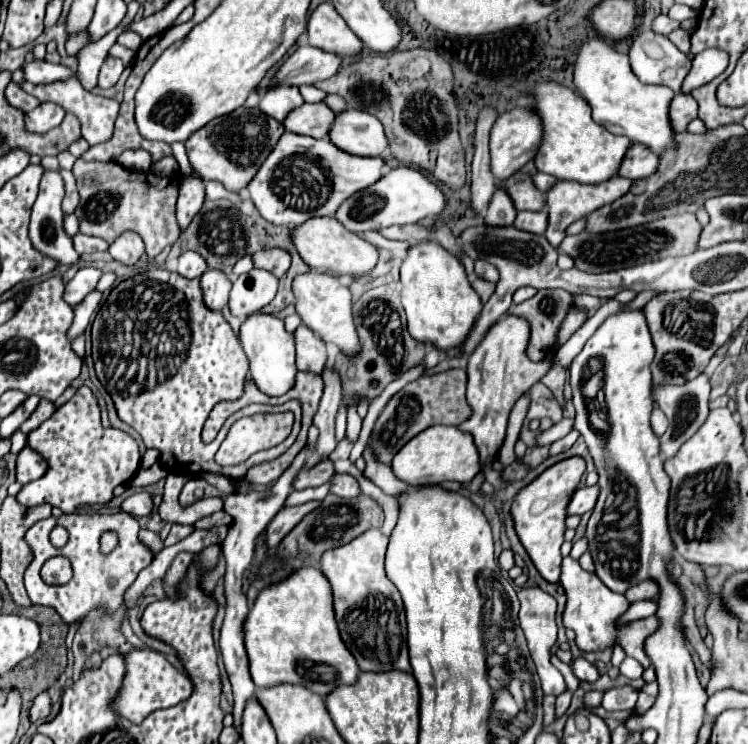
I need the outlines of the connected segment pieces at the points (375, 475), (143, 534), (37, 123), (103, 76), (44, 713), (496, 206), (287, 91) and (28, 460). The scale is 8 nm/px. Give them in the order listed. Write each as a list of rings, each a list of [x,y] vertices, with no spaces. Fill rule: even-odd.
[[[370,449],[364,451],[364,459],[366,459],[366,469],[364,469],[366,477],[370,477],[386,495],[392,495],[392,497],[394,497],[396,491],[400,491],[400,489],[406,491],[406,483],[402,483],[402,481],[392,473],[392,469],[390,469],[388,465],[380,465],[376,459],[372,459]]]
[[[142,529],[140,531],[140,539],[152,549],[152,553],[156,555],[162,547],[164,547],[164,541],[160,539],[160,535],[158,533],[154,533],[154,531],[148,531],[148,529]]]
[[[40,103],[34,111],[26,113],[26,129],[32,133],[46,133],[58,127],[64,119],[64,111],[56,103]]]
[[[106,57],[106,59],[104,59],[104,65],[102,65],[102,69],[100,69],[100,75],[98,75],[98,85],[100,85],[102,89],[112,87],[112,85],[118,81],[118,77],[122,75],[122,71],[124,71],[122,59]]]
[[[40,693],[34,699],[34,705],[30,709],[30,719],[32,721],[42,719],[42,717],[48,717],[48,713],[50,713],[50,697],[48,697],[48,693]]]
[[[496,189],[488,211],[486,211],[486,223],[488,225],[512,225],[516,217],[514,205],[510,205],[510,197],[502,193],[502,189]]]
[[[274,87],[260,99],[260,109],[274,117],[276,121],[284,121],[290,111],[304,103],[298,87]]]
[[[24,447],[16,459],[16,481],[20,485],[34,481],[46,473],[46,461],[30,447]]]

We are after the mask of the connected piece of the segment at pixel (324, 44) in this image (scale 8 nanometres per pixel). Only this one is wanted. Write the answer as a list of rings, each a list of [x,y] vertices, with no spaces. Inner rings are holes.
[[[332,3],[318,5],[316,11],[310,15],[308,43],[342,59],[356,57],[364,49],[362,41],[358,41],[358,37],[350,31],[350,27],[338,15]]]

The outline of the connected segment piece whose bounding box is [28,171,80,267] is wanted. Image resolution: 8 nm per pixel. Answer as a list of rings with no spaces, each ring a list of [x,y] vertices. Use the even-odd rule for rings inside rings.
[[[46,171],[42,175],[42,181],[40,181],[40,193],[38,193],[38,199],[32,207],[28,228],[29,238],[34,249],[38,249],[38,253],[46,253],[46,257],[54,259],[60,267],[62,265],[74,265],[80,259],[80,255],[74,251],[72,239],[64,233],[64,227],[62,227],[62,209],[60,209],[62,197],[64,197],[64,183],[62,183],[60,173],[58,171]]]

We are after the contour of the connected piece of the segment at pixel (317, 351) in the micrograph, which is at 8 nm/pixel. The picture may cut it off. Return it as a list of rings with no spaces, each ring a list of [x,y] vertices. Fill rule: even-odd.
[[[298,325],[294,331],[296,339],[296,365],[300,371],[312,371],[312,373],[322,373],[326,365],[326,345],[322,339],[318,339],[316,333],[306,329],[306,325]]]

